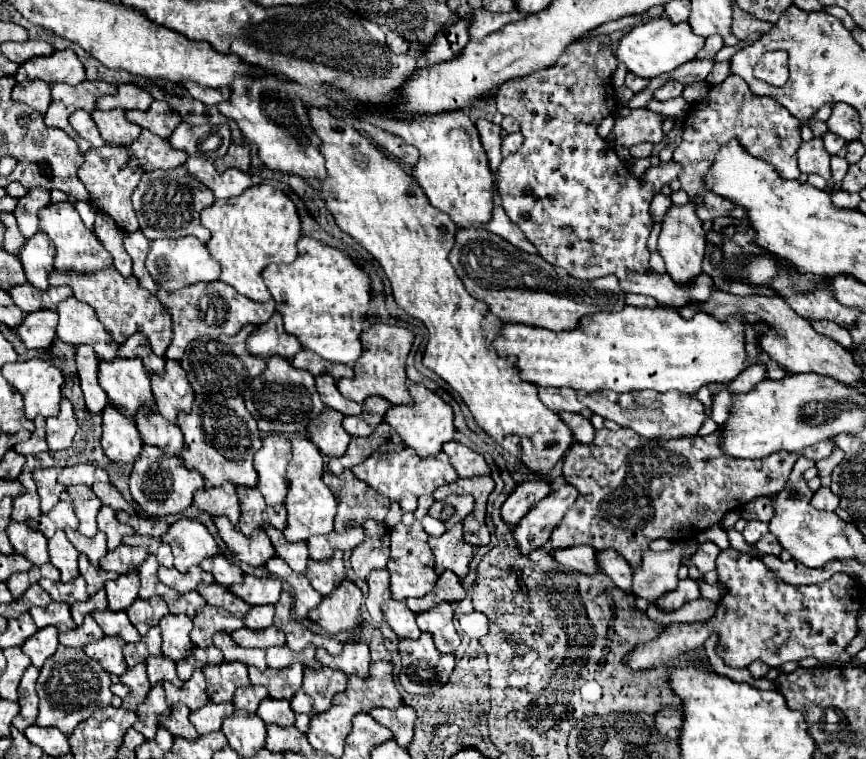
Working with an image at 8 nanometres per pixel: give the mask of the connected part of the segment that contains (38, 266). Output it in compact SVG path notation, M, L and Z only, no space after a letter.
M44 232L34 234L24 242L18 256L22 260L26 280L36 288L46 290L48 272L52 270L54 264L54 244L50 242L50 238L46 238Z

